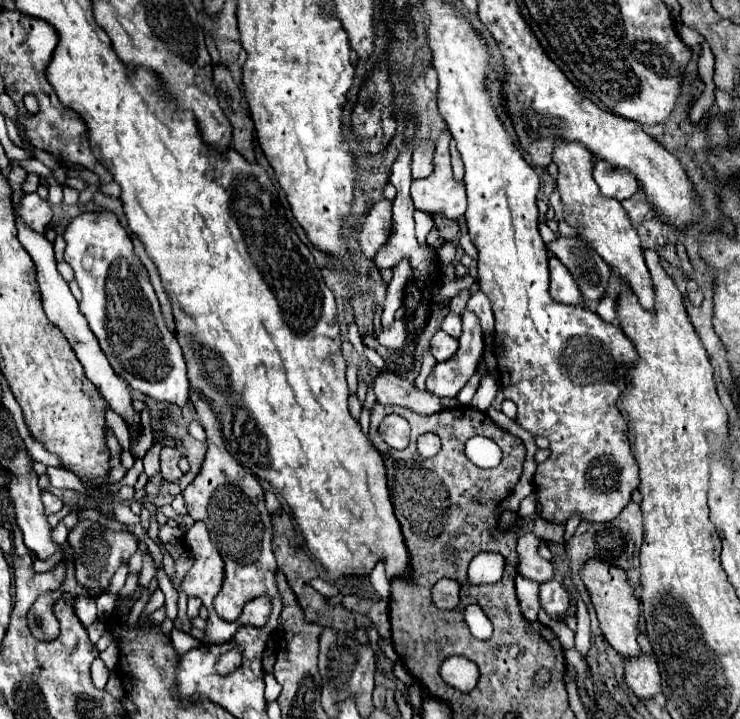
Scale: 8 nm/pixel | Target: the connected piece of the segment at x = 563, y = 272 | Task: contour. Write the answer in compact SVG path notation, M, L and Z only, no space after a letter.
M549 256L549 294L561 304L583 304L575 280L571 280L571 274L555 260L555 256Z

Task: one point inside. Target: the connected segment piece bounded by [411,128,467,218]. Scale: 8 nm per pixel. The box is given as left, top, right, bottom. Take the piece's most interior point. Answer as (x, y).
(440, 193)

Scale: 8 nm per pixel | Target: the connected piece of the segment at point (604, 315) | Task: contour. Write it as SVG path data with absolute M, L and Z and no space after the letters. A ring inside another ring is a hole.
M607 294L607 296L599 302L599 306L597 306L597 314L601 316L601 320L613 322L613 320L615 320L615 296Z

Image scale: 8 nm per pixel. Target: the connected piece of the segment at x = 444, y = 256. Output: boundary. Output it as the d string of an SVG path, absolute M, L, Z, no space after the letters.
M445 242L445 244L439 248L439 254L437 254L441 266L451 264L453 258L455 258L455 252L457 252L457 244L453 244L453 242Z

